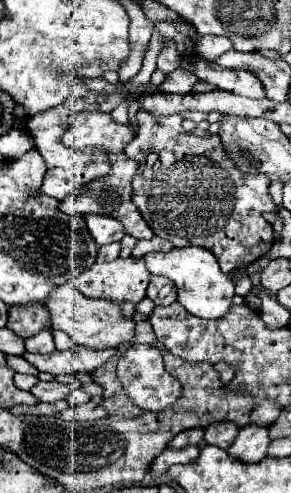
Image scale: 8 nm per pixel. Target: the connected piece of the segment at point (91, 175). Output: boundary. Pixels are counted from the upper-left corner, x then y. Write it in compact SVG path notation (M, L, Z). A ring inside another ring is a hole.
M66 100L64 107L59 105L42 112L42 114L26 116L26 120L22 124L22 130L34 140L34 148L42 154L42 158L46 162L46 174L44 174L44 182L40 186L40 192L46 196L52 196L60 202L66 200L66 196L70 196L70 194L82 194L92 180L106 176L112 170L112 162L108 160L106 150L98 150L98 148L72 150L72 148L64 146L62 136L58 136L58 134L62 132L62 123L71 124L72 116L69 116L68 111L64 110L70 104L72 104L72 100Z

